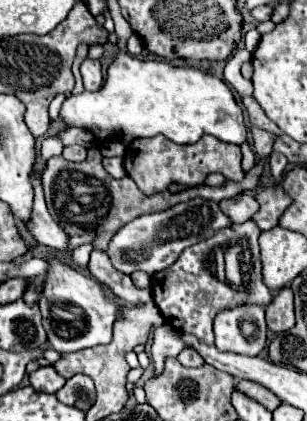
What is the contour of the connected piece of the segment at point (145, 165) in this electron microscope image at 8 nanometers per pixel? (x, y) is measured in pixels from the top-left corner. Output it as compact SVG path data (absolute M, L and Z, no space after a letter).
M156 135L152 139L134 139L124 155L124 167L128 177L134 179L134 183L140 187L144 195L154 195L168 191L170 185L182 185L182 187L194 187L204 183L204 179L210 173L222 173L230 181L242 181L242 151L240 145L224 143L212 135L204 135L200 141L192 145L176 145L164 135Z

